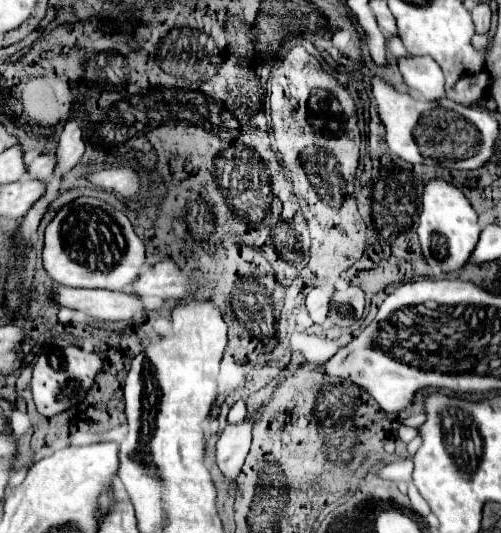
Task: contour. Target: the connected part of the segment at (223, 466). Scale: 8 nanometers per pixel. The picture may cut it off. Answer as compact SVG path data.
M242 420L238 424L226 424L226 428L218 438L216 458L220 470L228 480L236 480L236 476L240 474L244 458L250 450L252 426L254 424L250 420Z

